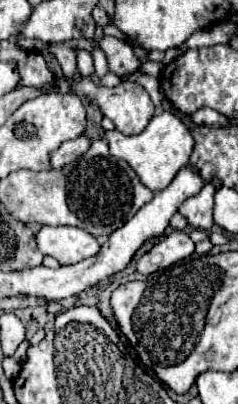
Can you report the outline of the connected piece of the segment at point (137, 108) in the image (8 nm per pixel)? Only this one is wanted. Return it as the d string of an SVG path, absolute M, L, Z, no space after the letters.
M85 77L69 83L75 93L91 97L101 113L109 117L123 135L139 135L153 117L155 107L149 93L135 81L127 81L111 89L99 87Z

